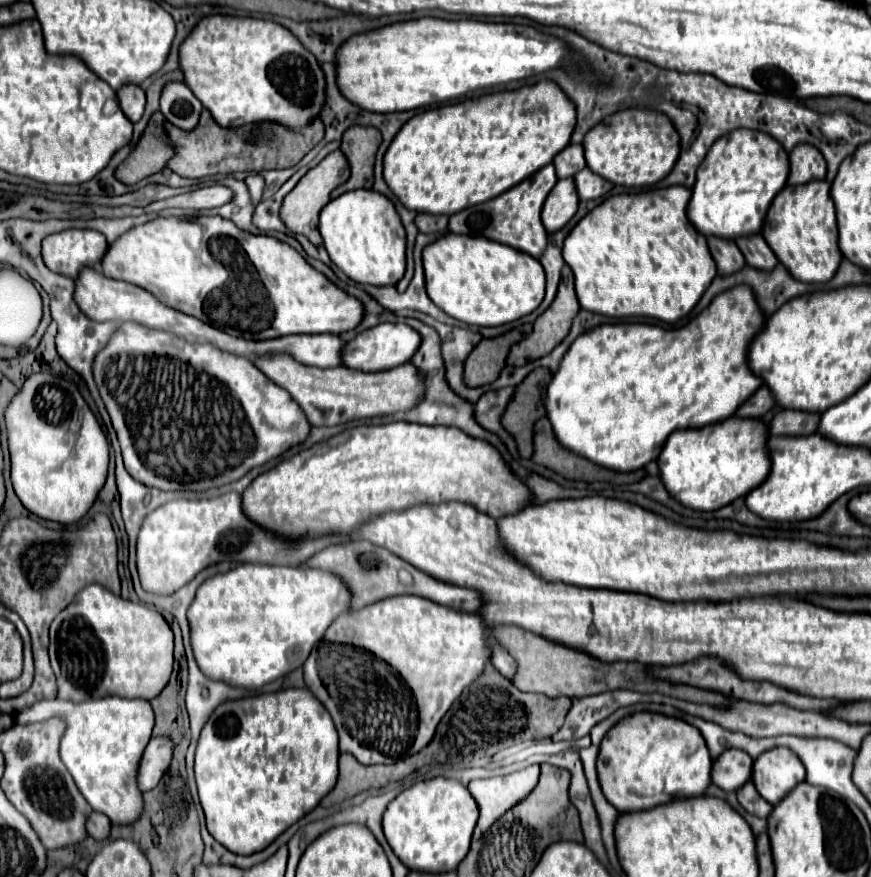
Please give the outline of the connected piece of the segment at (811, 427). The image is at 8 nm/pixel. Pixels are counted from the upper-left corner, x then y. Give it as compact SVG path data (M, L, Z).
M780 411L770 423L770 435L812 435L820 423L820 413Z

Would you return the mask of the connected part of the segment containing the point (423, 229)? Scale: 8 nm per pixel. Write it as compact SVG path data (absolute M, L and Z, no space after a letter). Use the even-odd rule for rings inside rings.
M418 213L416 227L420 229L420 233L444 233L444 231L448 231L448 217Z

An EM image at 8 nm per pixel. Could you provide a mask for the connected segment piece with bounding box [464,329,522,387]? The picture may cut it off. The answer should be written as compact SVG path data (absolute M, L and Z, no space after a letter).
M512 329L506 335L500 335L494 339L482 339L478 347L472 351L472 355L468 355L466 359L464 383L468 383L468 387L494 383L506 365L510 347L520 339L522 339L522 333L518 329Z

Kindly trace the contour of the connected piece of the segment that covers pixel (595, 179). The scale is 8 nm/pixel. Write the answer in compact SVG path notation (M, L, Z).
M588 167L578 171L574 181L576 181L576 189L578 189L578 195L580 195L582 201L596 199L596 197L600 197L600 195L604 195L604 193L608 193L612 189L610 181L606 181L604 177L592 173Z

